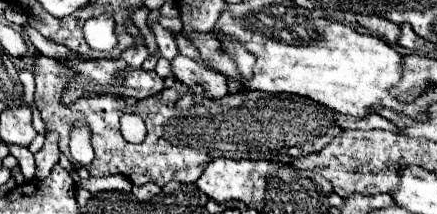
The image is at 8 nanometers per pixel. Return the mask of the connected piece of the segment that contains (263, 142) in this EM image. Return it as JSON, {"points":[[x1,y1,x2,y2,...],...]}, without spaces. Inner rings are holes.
{"points":[[40,55,36,59,36,107,46,125,46,133,60,133,60,151,70,159,68,139,70,127,74,121,82,119,92,129,92,147,94,161,86,165,88,173,94,177,104,175,126,175,134,185,144,185,148,181,164,187,170,181,194,183,200,175,200,167,206,167,218,157,226,159,264,159,278,161,280,155,304,157,326,147,334,135,342,129,334,123,336,113,312,99,298,95,268,95,262,91,242,91,226,95,226,99,206,99,202,93,196,93,196,103,192,109,176,109,176,101,188,93,182,83,164,89,158,95,138,101,134,107,128,107,120,97,112,95,94,95,76,101,66,107,60,103,64,91,64,79,74,77,74,71,62,67,56,59],[124,113,136,113,144,119,148,135,140,145,130,145,120,135,120,117]]}

